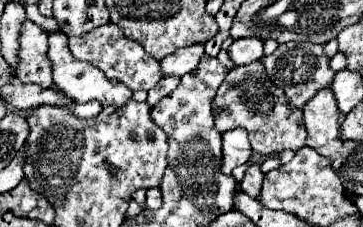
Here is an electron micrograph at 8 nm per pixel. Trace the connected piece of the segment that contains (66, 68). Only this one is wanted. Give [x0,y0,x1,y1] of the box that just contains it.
[49,31,133,107]

